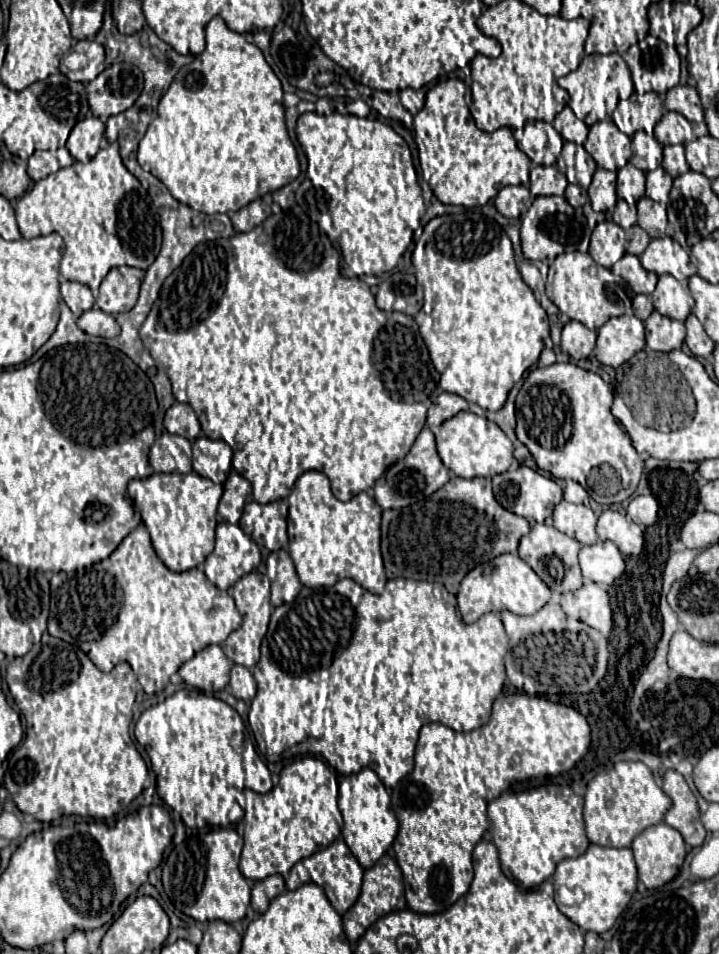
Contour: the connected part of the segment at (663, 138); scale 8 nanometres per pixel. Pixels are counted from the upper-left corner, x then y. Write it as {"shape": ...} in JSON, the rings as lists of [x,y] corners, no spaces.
{"shape":[[[668,110],[656,124],[654,136],[662,146],[685,144],[694,139],[692,124],[681,114]]]}

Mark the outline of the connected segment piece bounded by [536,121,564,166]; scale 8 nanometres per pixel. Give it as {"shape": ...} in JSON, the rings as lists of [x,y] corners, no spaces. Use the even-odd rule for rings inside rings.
{"shape":[[[543,122],[543,129],[547,133],[548,142],[546,151],[544,152],[544,158],[542,158],[542,164],[536,165],[553,165],[556,163],[557,158],[560,156],[562,148],[563,148],[563,139],[562,136],[555,130],[551,123]],[[547,154],[547,159],[546,159]]]}

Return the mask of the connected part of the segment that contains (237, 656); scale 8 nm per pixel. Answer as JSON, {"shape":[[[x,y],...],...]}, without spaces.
{"shape":[[[250,572],[250,574],[242,576],[242,580],[238,580],[232,586],[232,597],[237,610],[242,615],[242,626],[226,638],[222,650],[234,664],[242,664],[246,668],[252,668],[260,658],[260,642],[268,630],[268,622],[270,622],[270,614],[272,614],[270,582],[266,580],[266,576],[262,572]]]}

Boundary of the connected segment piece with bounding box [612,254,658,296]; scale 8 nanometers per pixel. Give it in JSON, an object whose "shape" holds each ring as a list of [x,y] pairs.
{"shape":[[[624,254],[614,266],[612,272],[622,276],[636,294],[652,294],[658,282],[658,276],[654,272],[648,272],[642,268],[640,260],[634,254]]]}

